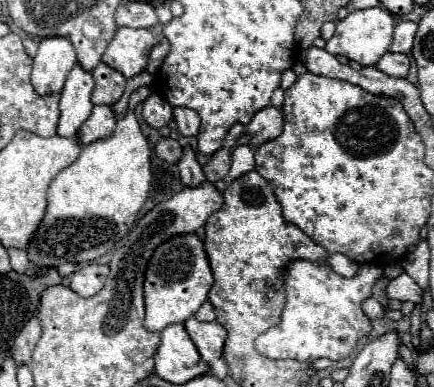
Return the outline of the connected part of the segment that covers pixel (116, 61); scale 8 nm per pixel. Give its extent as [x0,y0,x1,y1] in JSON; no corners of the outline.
[102,27,158,77]

